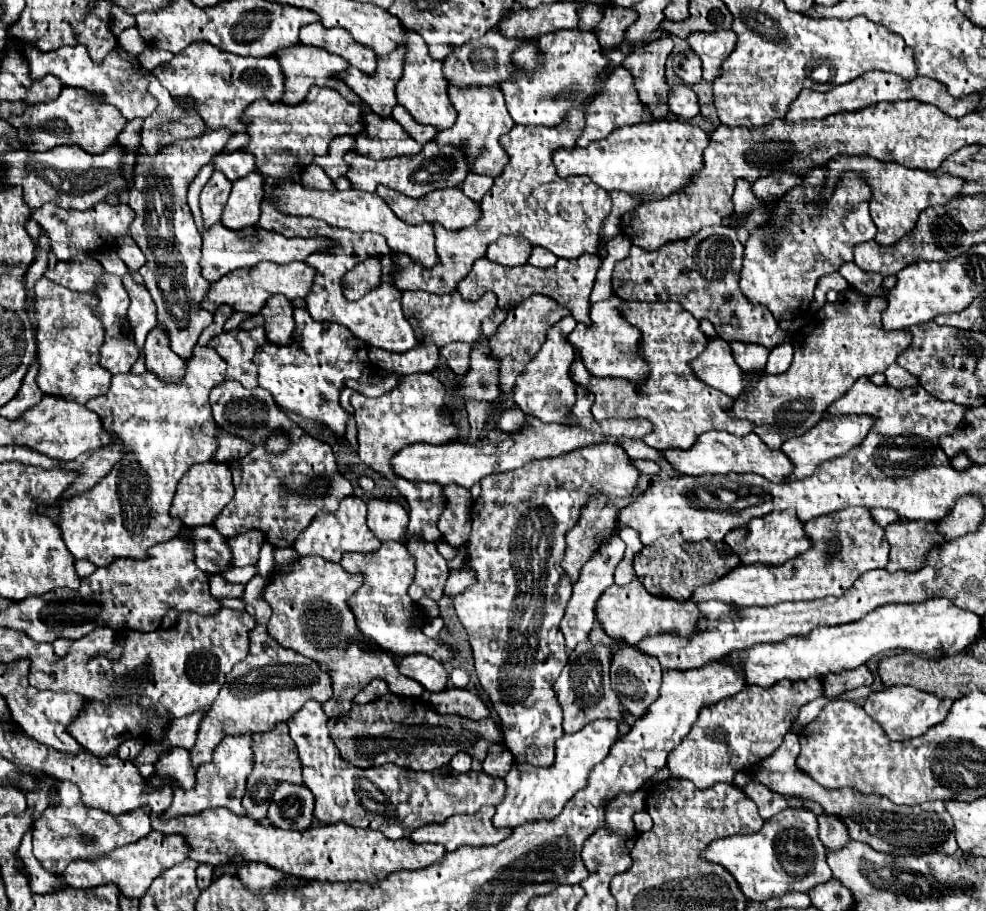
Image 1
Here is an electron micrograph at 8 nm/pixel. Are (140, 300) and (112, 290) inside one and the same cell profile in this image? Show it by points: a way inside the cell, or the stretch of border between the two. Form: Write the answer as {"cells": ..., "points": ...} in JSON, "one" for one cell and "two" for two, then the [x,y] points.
{"cells":"two","points":[[122,277],[125,290],[127,290],[130,296],[127,318],[130,327],[133,329],[135,344],[139,347],[140,355]]}

